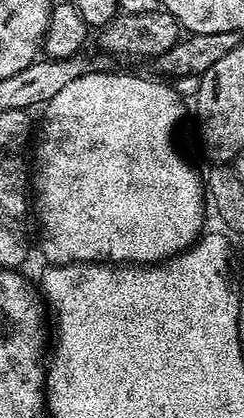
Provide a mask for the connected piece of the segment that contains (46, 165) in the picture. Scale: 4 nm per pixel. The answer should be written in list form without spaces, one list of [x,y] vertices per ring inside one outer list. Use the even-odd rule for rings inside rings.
[[[87,73],[74,83],[62,87],[54,99],[46,106],[48,122],[44,125],[44,138],[36,149],[34,161],[34,209],[40,212],[40,225],[44,228],[44,257],[52,265],[74,265],[77,263],[123,263],[126,265],[155,265],[177,253],[184,252],[192,242],[201,236],[204,225],[204,205],[206,209],[206,189],[202,177],[195,173],[176,154],[172,136],[184,117],[185,98],[167,80],[151,81],[148,77],[135,77],[132,73]]]

